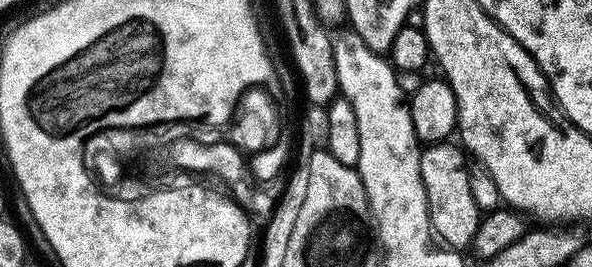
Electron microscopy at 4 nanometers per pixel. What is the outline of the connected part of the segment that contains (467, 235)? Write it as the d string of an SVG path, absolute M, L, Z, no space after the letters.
M442 142L428 145L421 153L419 170L427 194L429 217L436 239L442 245L465 250L472 245L475 230L479 230L483 209L477 205L475 198L471 195L470 161L466 153L456 143L454 144Z

